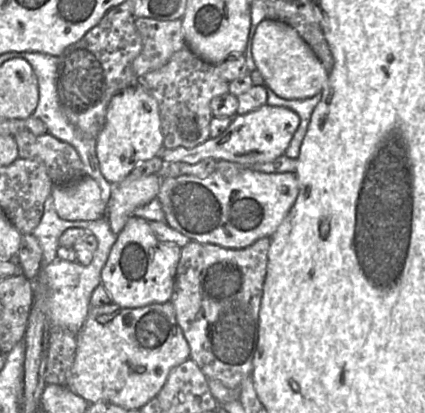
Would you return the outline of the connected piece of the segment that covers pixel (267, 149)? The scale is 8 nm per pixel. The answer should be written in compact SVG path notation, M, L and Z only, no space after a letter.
M265 104L246 114L235 115L229 127L217 137L209 138L194 148L163 148L157 156L160 156L164 162L189 164L196 164L205 158L228 160L240 164L270 162L285 153L299 124L300 117L294 110Z

